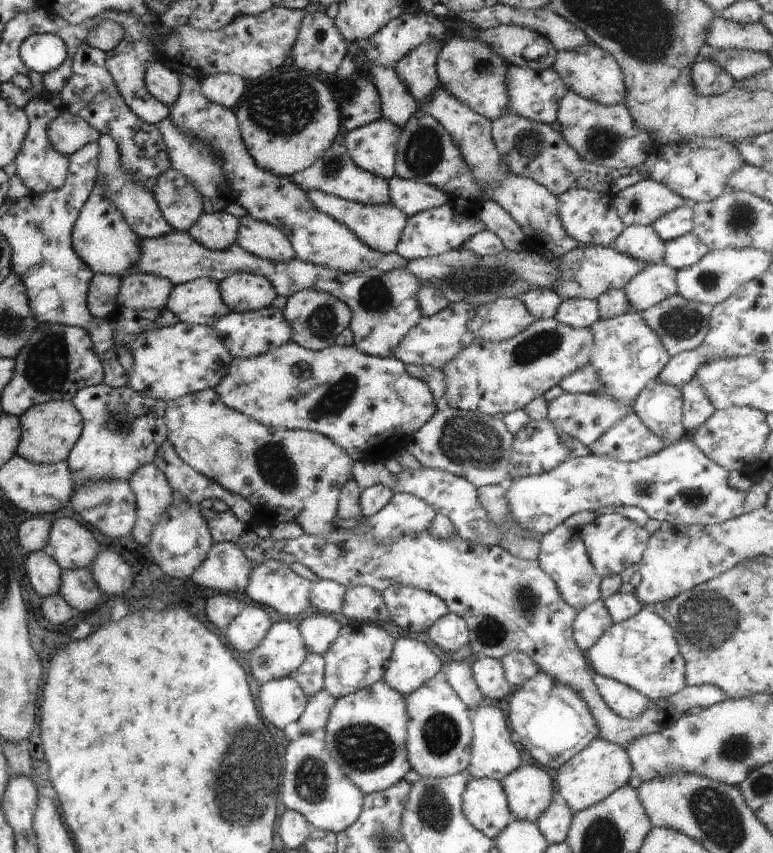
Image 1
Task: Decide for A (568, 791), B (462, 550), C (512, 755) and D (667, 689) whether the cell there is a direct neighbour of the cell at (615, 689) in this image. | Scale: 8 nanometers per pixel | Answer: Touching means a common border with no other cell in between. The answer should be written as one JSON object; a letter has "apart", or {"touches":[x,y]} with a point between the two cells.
{"A":"apart","B":{"touches":[609,707]},"C":"apart","D":{"touches":[622,683]}}

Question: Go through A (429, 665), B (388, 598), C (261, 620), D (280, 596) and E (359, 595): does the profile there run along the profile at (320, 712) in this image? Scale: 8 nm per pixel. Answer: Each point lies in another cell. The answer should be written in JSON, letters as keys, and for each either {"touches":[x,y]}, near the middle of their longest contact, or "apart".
{"A":"apart","B":"apart","C":"apart","D":"apart","E":"apart"}

